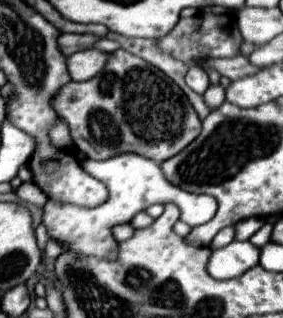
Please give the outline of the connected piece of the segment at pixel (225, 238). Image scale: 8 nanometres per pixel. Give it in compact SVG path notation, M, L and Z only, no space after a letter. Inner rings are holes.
M229 226L223 228L216 234L211 242L211 247L213 248L220 248L228 245L235 239L235 228L234 226Z

